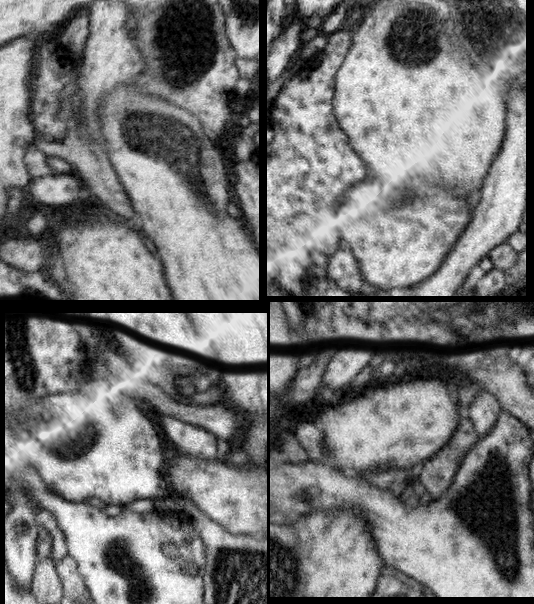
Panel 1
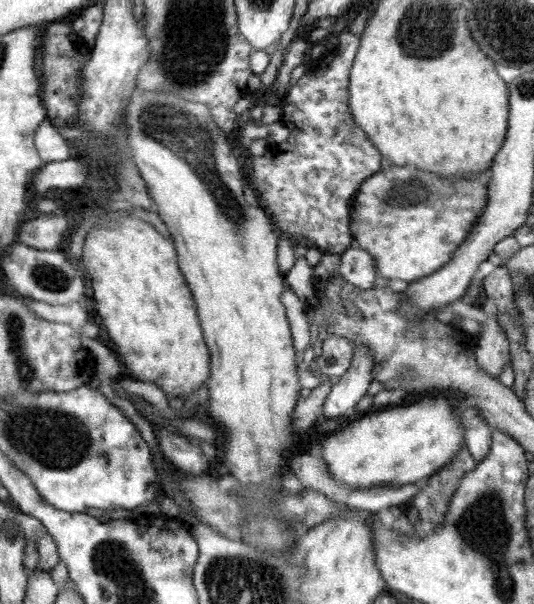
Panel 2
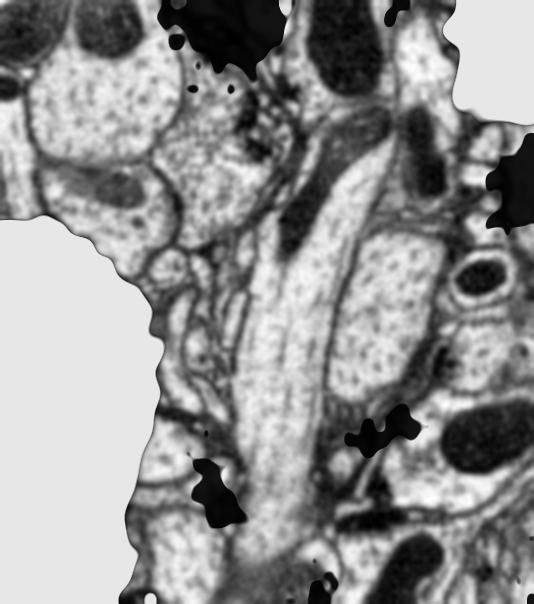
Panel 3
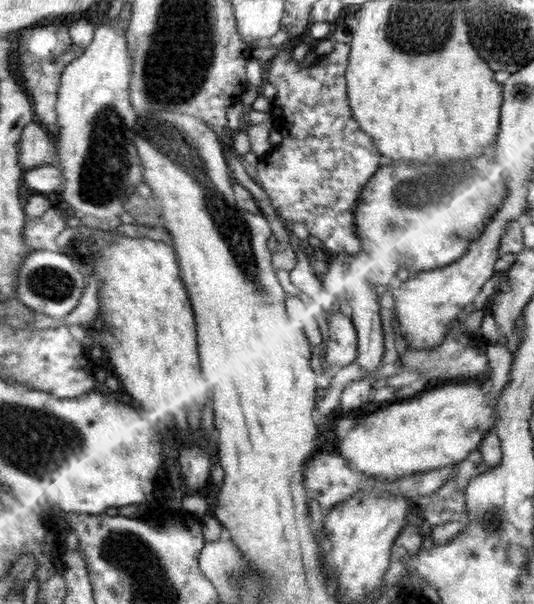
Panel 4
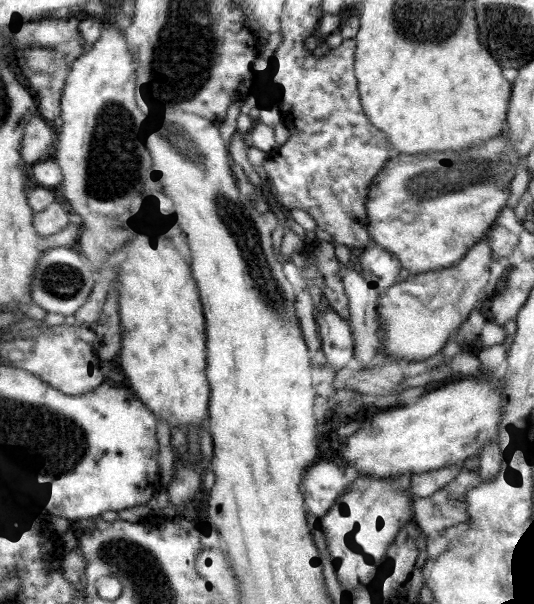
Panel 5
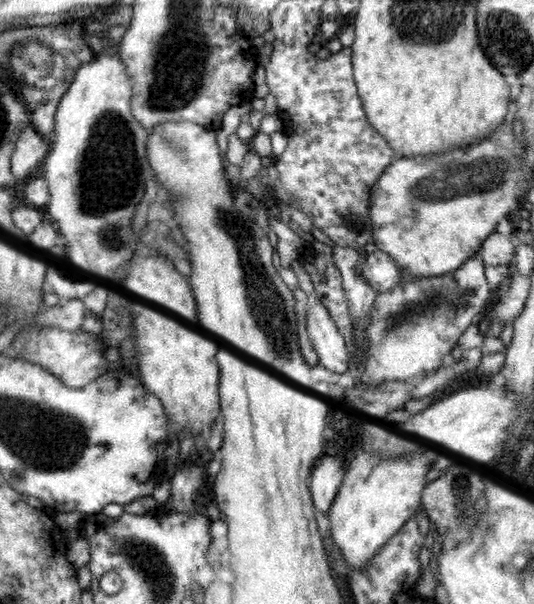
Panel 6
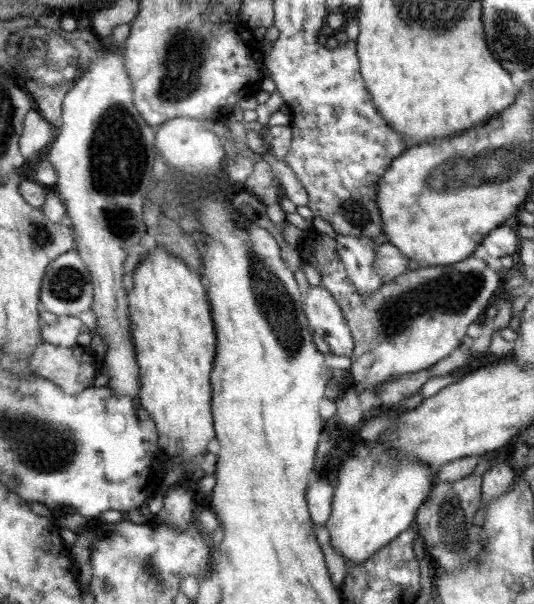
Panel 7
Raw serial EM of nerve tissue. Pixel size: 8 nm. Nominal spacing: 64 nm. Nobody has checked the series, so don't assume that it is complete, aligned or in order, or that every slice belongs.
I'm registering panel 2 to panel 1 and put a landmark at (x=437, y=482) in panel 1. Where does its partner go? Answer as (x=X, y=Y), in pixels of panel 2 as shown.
(x=430, y=502)

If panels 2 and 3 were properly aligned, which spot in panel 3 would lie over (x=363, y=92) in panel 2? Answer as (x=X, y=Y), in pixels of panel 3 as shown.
(x=170, y=92)

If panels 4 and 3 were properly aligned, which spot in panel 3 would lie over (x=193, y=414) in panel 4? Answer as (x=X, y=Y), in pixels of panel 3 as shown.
(x=345, y=420)

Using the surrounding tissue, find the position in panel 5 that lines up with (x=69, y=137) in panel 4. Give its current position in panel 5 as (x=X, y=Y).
(x=75, y=132)

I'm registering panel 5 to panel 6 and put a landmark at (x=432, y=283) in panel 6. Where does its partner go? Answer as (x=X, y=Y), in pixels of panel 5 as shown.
(x=436, y=274)

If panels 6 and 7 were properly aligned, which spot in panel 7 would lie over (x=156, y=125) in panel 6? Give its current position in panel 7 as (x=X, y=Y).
(x=160, y=117)

